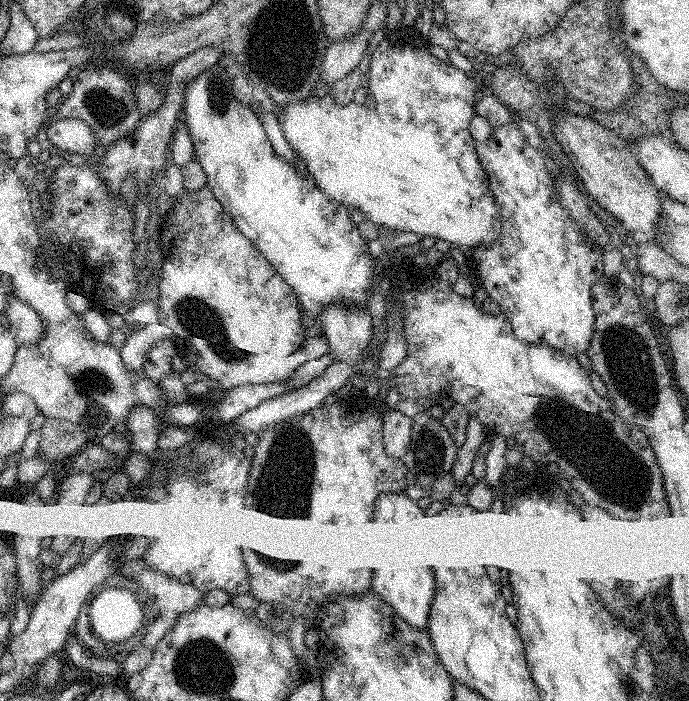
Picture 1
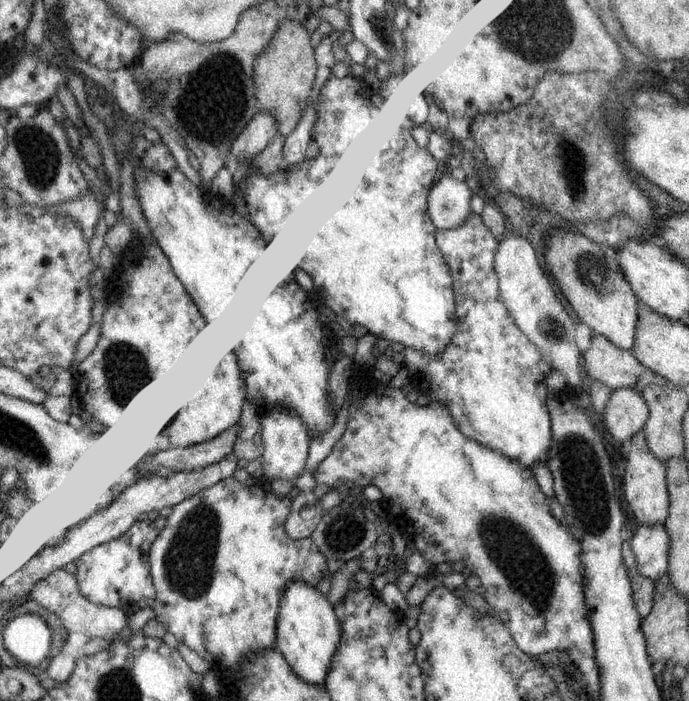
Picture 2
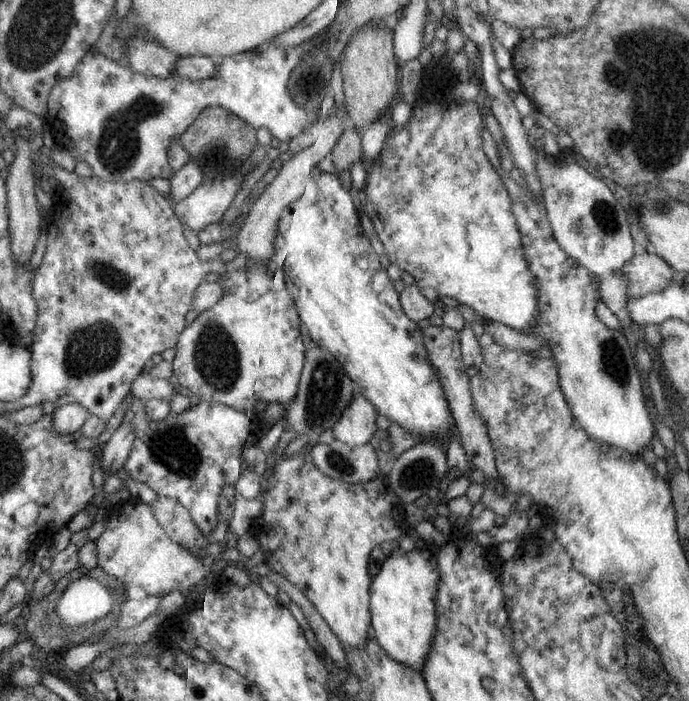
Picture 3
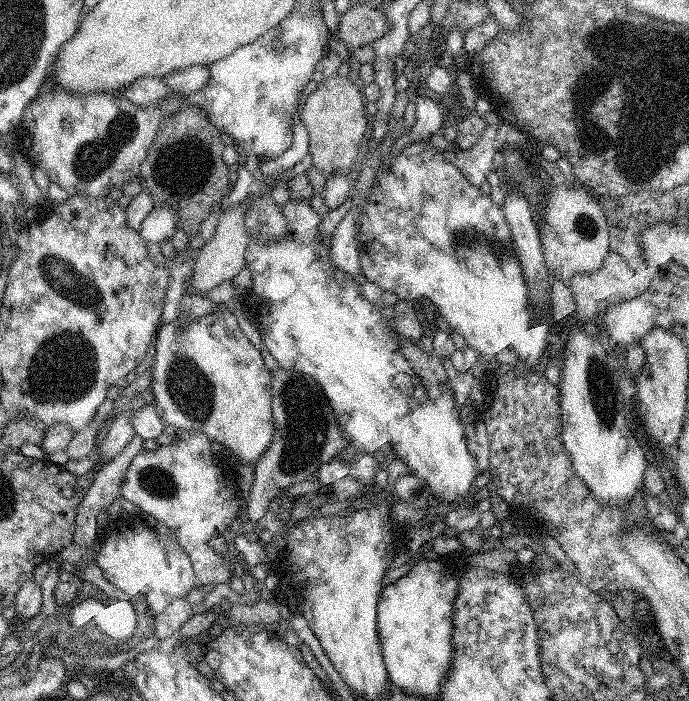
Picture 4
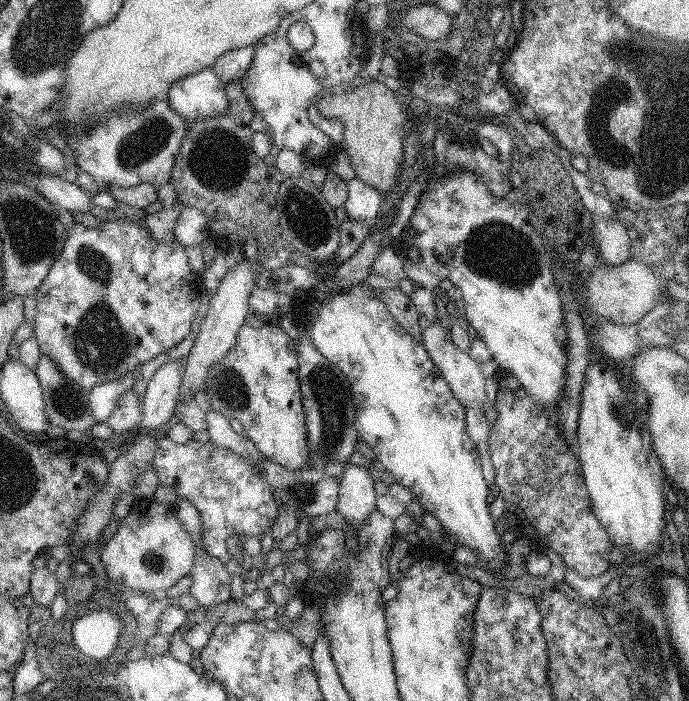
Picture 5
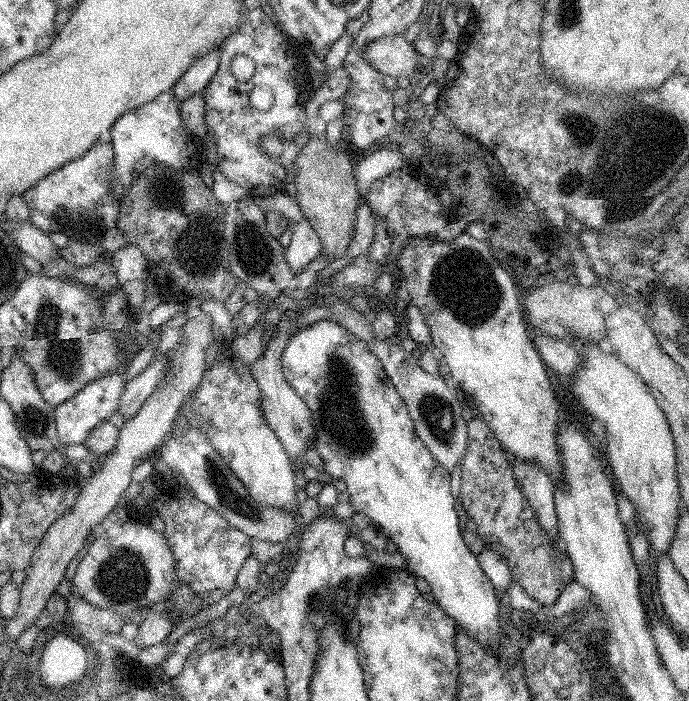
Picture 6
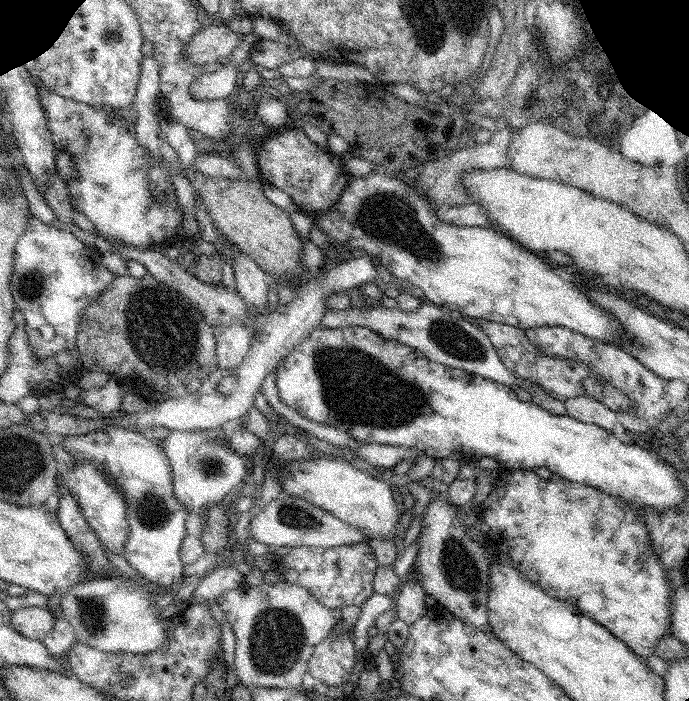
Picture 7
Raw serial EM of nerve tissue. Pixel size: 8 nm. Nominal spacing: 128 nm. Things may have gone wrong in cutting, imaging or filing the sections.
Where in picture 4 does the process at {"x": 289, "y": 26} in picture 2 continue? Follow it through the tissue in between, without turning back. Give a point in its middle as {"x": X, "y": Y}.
{"x": 334, "y": 112}

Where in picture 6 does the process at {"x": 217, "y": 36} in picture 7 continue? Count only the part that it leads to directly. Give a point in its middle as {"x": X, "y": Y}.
{"x": 393, "y": 57}

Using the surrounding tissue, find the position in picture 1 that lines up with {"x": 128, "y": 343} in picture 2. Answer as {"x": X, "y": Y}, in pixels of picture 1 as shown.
{"x": 199, "y": 298}

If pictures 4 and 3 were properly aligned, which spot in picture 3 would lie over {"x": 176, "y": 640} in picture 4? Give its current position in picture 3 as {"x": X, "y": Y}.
{"x": 150, "y": 628}

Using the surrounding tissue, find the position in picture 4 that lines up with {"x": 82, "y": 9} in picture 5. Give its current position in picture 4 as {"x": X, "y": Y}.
{"x": 44, "y": 18}

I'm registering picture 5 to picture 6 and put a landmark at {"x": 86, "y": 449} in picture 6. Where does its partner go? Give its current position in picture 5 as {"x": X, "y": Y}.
{"x": 120, "y": 424}

